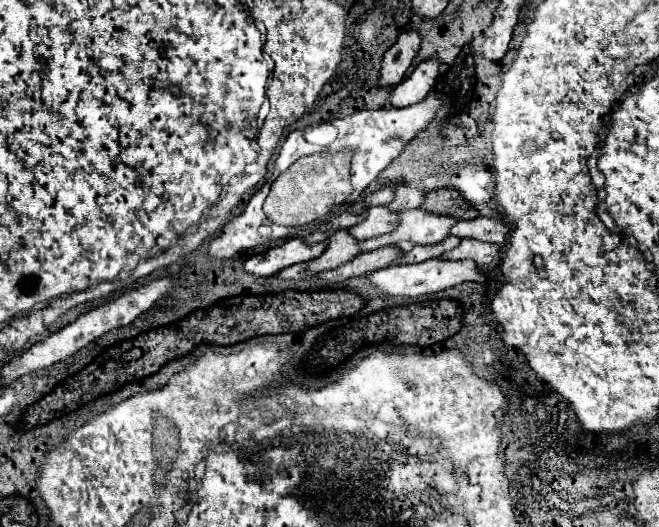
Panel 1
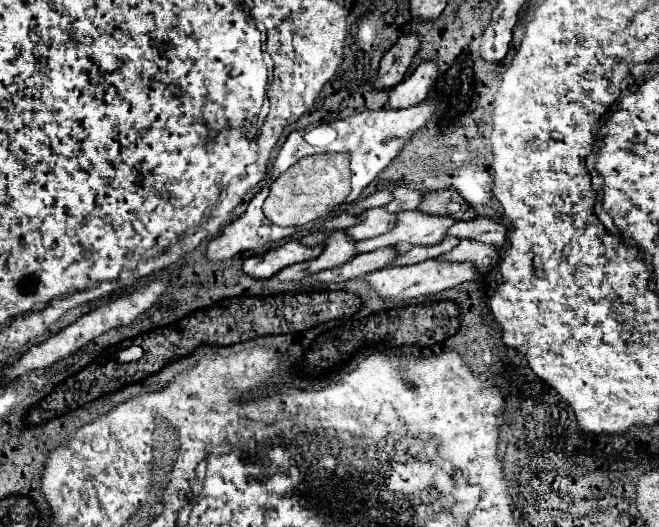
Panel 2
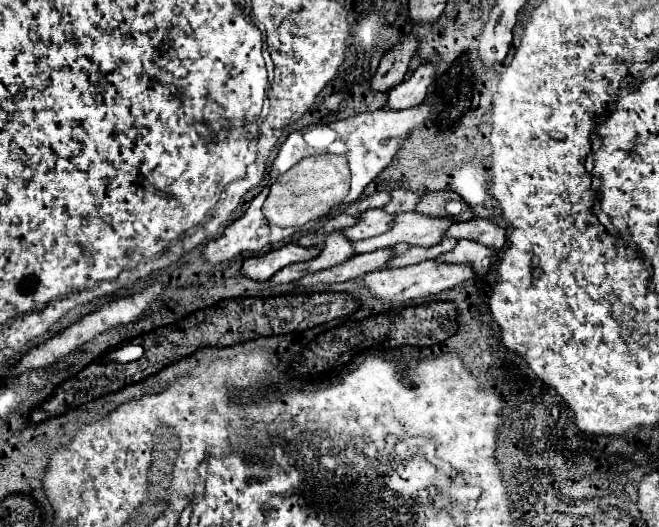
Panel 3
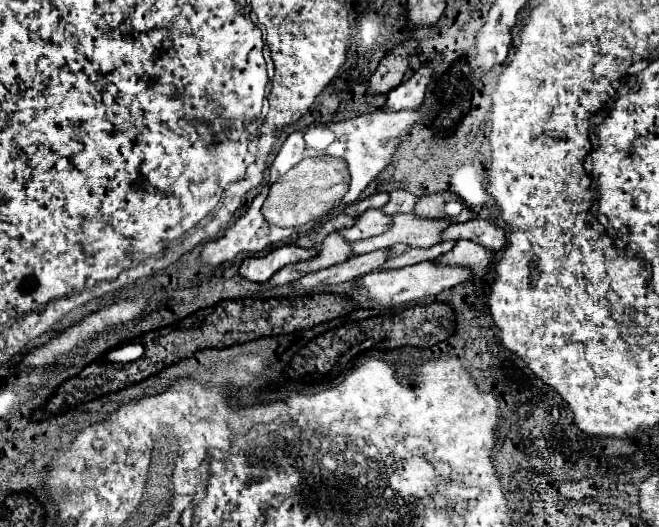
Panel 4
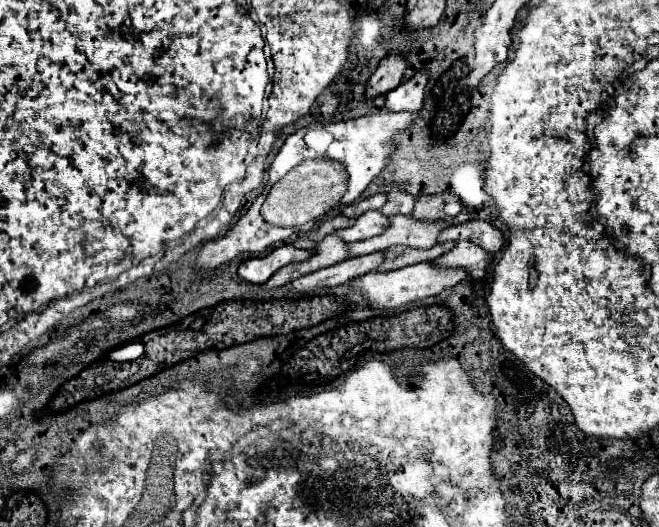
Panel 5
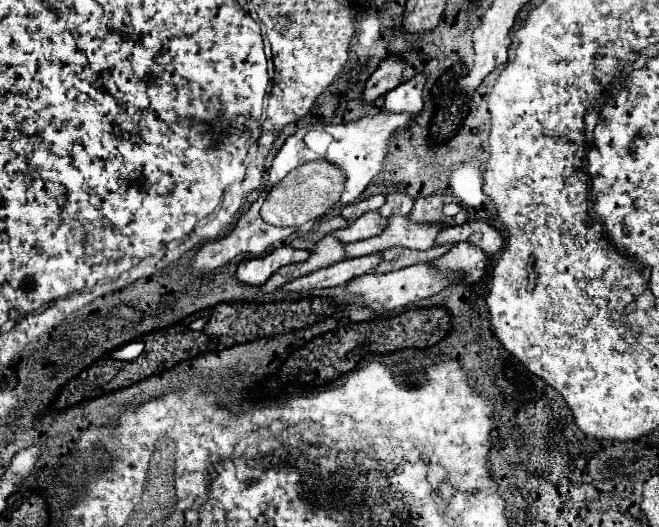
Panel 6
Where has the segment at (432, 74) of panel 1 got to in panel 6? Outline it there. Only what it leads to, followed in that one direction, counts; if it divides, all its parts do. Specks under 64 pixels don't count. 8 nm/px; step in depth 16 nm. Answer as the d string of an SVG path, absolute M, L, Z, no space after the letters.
M422 74L408 82L402 82L388 94L384 94L384 108L392 114L408 112L408 116L418 116L422 110L422 88L426 78Z

